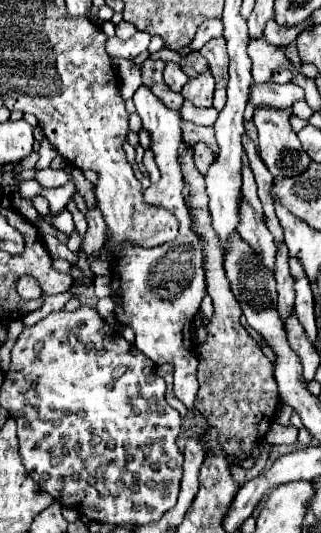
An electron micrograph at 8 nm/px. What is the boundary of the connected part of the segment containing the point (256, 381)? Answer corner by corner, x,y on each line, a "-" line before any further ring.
181,144
179,164
183,170
183,180
187,184
187,206
191,214
191,230
197,234
203,246
203,270
207,294
213,298
213,318
207,322
207,338
201,346
197,346
199,368
199,392
195,398
195,410
207,418
207,422
219,428
219,442
231,456
243,456
243,448
251,448
255,440
261,440
269,426
273,424
275,410
281,402
277,382
273,378
273,364
259,350
257,342
247,334
247,330
239,324
241,308
227,284
223,272
223,250
219,246
219,236
211,226
209,212
209,196
205,192
203,174
193,164
193,146

